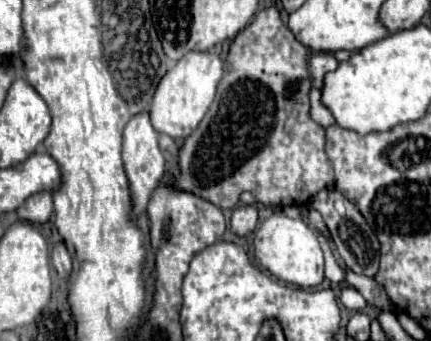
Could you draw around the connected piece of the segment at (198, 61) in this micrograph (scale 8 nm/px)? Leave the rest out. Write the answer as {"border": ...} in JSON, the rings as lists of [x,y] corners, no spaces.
{"border":[[[187,53],[183,59],[179,59],[177,65],[165,73],[163,81],[159,81],[159,87],[153,95],[153,103],[149,107],[153,127],[173,139],[189,137],[211,107],[221,75],[223,61],[213,53]]]}

